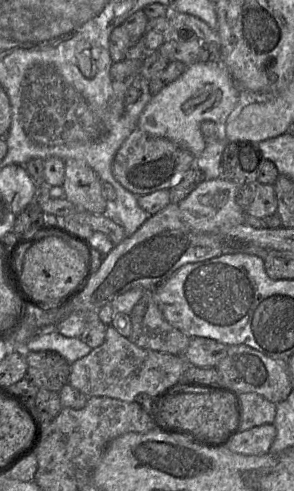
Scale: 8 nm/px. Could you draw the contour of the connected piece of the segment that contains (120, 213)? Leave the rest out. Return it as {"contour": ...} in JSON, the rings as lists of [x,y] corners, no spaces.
{"contour":[[[112,167],[108,170],[109,183],[114,187],[116,198],[106,202],[103,215],[121,225],[126,237],[133,235],[151,216],[138,205],[138,196],[125,189],[113,176]]]}

